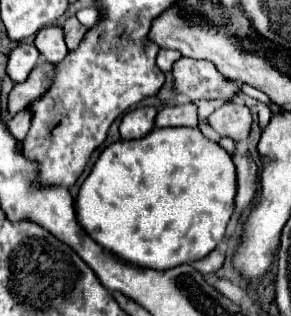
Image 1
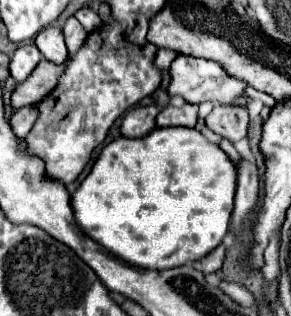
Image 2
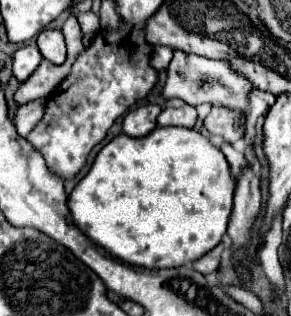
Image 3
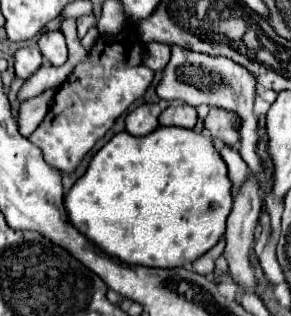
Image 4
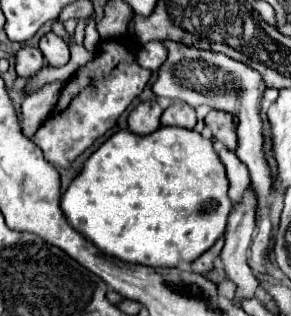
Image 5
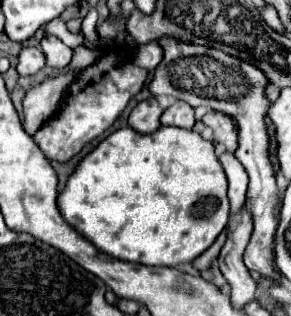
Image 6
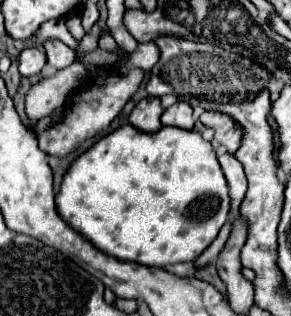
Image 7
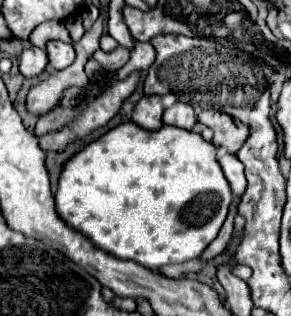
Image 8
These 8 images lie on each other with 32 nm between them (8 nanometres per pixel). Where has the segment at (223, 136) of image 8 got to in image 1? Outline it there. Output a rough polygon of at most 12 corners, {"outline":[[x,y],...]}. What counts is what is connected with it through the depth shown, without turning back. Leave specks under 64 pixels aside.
{"outline":[[228,102],[208,116],[220,136],[248,138],[252,116],[244,104]]}

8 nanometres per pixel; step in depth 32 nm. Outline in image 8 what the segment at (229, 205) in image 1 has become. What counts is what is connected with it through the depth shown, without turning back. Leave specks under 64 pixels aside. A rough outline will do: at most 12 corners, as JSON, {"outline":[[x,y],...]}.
{"outline":[[118,124],[60,218],[150,270],[198,258],[232,190],[196,132]]}

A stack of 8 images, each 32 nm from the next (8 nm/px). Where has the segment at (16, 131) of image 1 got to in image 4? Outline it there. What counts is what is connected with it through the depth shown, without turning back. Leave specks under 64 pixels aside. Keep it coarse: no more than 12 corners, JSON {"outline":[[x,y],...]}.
{"outline":[[56,88],[22,102],[18,126],[28,138],[54,102]]}

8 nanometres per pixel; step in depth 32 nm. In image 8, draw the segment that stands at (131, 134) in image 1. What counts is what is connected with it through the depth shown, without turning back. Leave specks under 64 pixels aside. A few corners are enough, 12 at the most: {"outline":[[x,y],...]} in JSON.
{"outline":[[158,94],[142,96],[132,122],[146,130],[162,126],[164,106]]}

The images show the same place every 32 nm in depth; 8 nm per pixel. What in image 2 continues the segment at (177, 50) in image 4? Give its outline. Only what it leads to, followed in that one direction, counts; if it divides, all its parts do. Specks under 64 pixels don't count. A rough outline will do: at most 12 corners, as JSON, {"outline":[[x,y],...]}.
{"outline":[[178,54],[168,96],[244,106],[248,84],[222,64]]}

